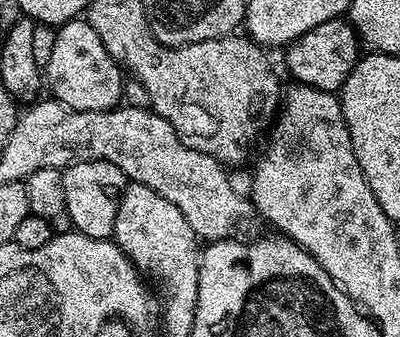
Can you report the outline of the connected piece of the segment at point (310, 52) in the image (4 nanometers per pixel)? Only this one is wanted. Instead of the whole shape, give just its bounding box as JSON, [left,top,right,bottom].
[284,17,362,92]

